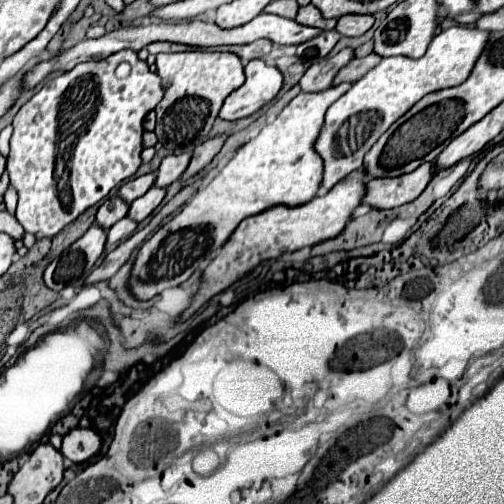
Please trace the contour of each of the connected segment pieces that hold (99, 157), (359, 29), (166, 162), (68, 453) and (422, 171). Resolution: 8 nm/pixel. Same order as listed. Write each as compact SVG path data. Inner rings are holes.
M121 50L109 58L89 60L69 72L63 72L61 76L49 80L29 102L25 102L13 118L11 152L7 158L11 186L19 194L15 218L25 232L35 234L37 238L55 236L83 210L103 200L117 184L131 178L141 166L141 122L161 98L163 86L159 74L151 72L147 62L137 58L137 52ZM121 62L131 64L131 74L127 78L115 76L115 68Z
M347 14L337 20L337 30L343 36L361 36L373 26L375 18L371 14Z
M179 154L179 156L167 156L167 158L163 158L163 162L161 162L159 170L157 170L155 186L157 188L167 188L177 178L181 178L183 170L189 164L189 158L191 158L191 154Z
M73 428L69 434L63 436L61 452L73 464L87 462L99 450L101 450L101 436L93 428Z
M425 162L409 174L401 174L395 178L373 178L367 182L367 198L363 198L363 204L371 204L375 208L403 206L415 200L425 190L433 174L435 162Z

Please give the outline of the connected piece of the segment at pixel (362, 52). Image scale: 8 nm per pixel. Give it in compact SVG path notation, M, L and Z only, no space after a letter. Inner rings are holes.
M373 40L365 42L363 46L359 46L357 50L353 48L343 48L337 56L333 58L323 58L319 62L315 62L301 78L299 86L303 92L321 92L333 86L333 80L337 76L337 72L349 64L353 60L353 56L367 56L369 52L373 52Z

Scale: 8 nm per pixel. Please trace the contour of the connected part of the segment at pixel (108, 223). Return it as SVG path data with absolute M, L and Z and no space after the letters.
M109 196L97 210L97 216L95 216L95 224L103 230L111 228L117 220L125 218L127 216L127 210L129 210L129 204L125 204L119 196Z

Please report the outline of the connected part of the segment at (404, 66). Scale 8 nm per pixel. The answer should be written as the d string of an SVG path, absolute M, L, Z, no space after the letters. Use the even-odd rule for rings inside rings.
M455 24L447 30L441 30L421 58L383 58L381 64L369 70L351 86L351 90L347 90L337 102L333 102L327 110L323 134L319 136L319 142L315 146L325 160L323 192L327 192L331 186L343 180L351 170L361 168L363 156L379 140L379 136L387 132L389 126L397 122L425 94L449 86L459 86L461 82L465 82L475 62L479 60L479 54L483 54L489 38L491 30Z

